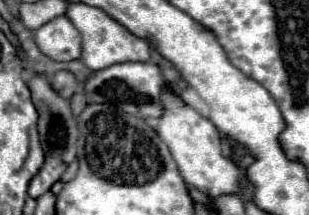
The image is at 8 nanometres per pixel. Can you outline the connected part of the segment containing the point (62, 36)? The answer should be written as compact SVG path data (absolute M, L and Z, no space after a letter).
M58 16L52 22L44 24L34 34L38 48L56 62L80 58L82 36L68 20L68 16Z

